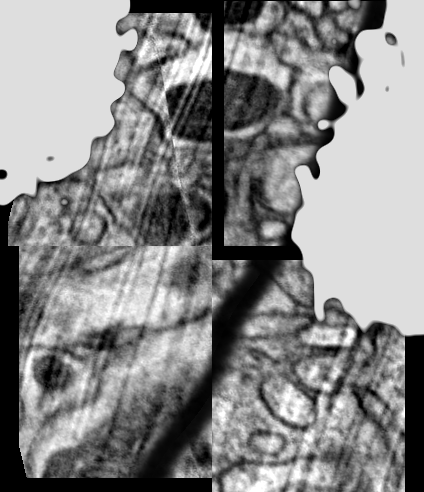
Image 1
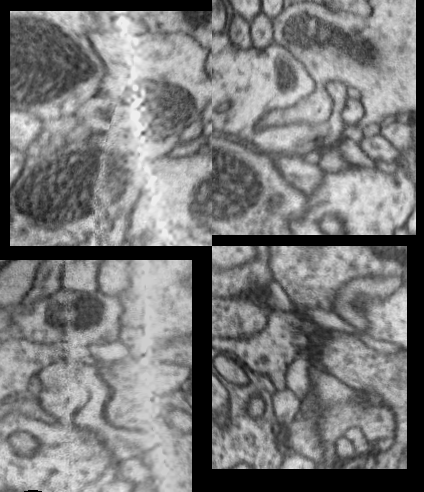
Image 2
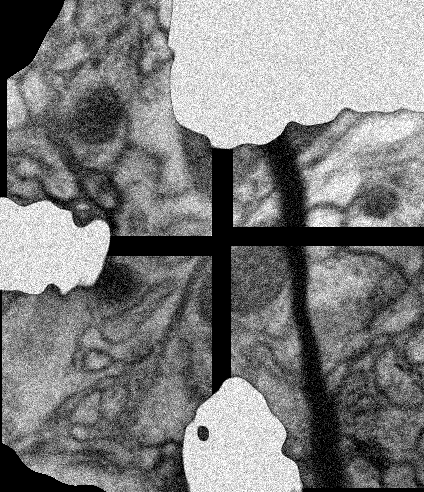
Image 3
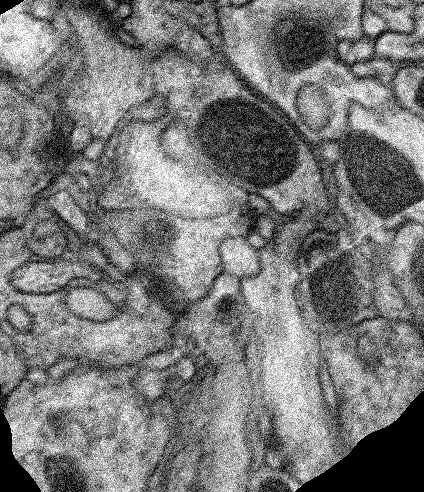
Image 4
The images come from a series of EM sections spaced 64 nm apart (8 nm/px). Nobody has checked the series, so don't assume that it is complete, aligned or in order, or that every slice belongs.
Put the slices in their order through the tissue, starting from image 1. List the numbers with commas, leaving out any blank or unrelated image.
1, 4, 3, 2

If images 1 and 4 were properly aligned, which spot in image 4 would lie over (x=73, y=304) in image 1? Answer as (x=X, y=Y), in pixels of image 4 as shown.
(x=309, y=432)

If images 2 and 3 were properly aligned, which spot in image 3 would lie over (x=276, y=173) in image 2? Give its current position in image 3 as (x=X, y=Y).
(x=189, y=326)

